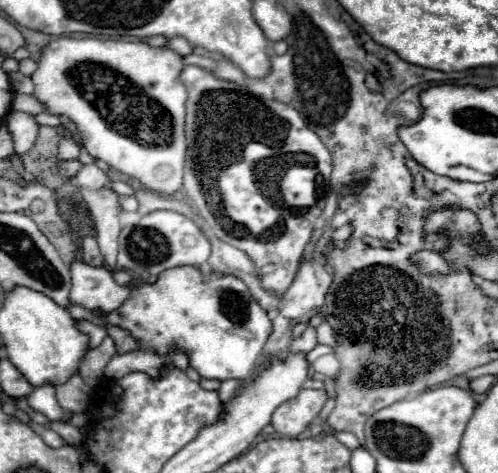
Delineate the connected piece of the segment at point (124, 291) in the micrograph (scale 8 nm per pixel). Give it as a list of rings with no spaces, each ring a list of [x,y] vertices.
[[[82,261],[72,263],[70,301],[90,311],[112,313],[130,297],[132,289],[118,285],[104,267],[90,267]]]

